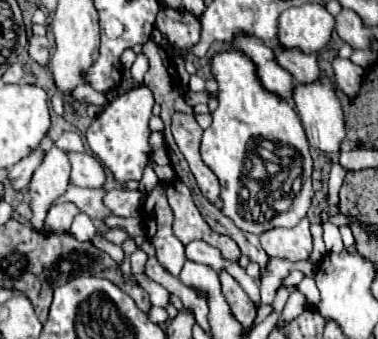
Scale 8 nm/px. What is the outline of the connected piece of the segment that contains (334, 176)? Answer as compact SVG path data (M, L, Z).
M335 162L335 164L331 166L331 174L329 174L329 196L327 196L327 202L329 202L331 214L337 212L337 208L333 208L333 200L339 198L339 188L341 188L341 184L343 184L347 172L349 172L349 170L343 168L339 162Z

